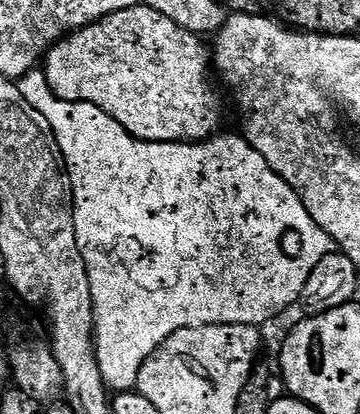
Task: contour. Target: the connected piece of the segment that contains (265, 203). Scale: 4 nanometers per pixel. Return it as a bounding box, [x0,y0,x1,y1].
[19,72,335,394]

